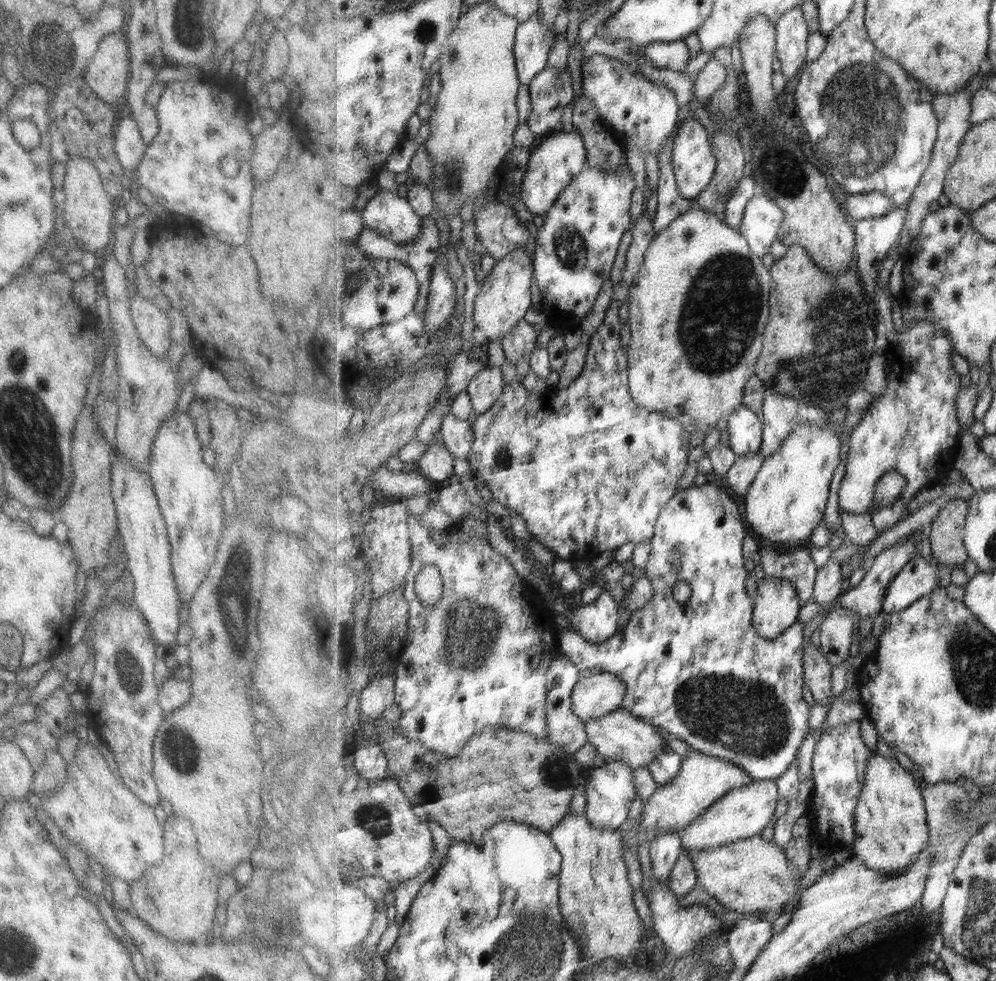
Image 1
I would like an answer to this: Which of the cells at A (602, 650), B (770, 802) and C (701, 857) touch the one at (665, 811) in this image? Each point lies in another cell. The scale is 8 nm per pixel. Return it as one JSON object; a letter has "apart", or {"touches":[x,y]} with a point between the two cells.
{"A":{"touches":[725,761]},"B":{"touches":[717,800]},"C":"apart"}

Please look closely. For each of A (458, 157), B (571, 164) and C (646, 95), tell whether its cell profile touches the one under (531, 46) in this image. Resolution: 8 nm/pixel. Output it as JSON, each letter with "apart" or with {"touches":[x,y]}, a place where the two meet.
{"A":{"touches":[515,55]},"B":"apart","C":"apart"}

